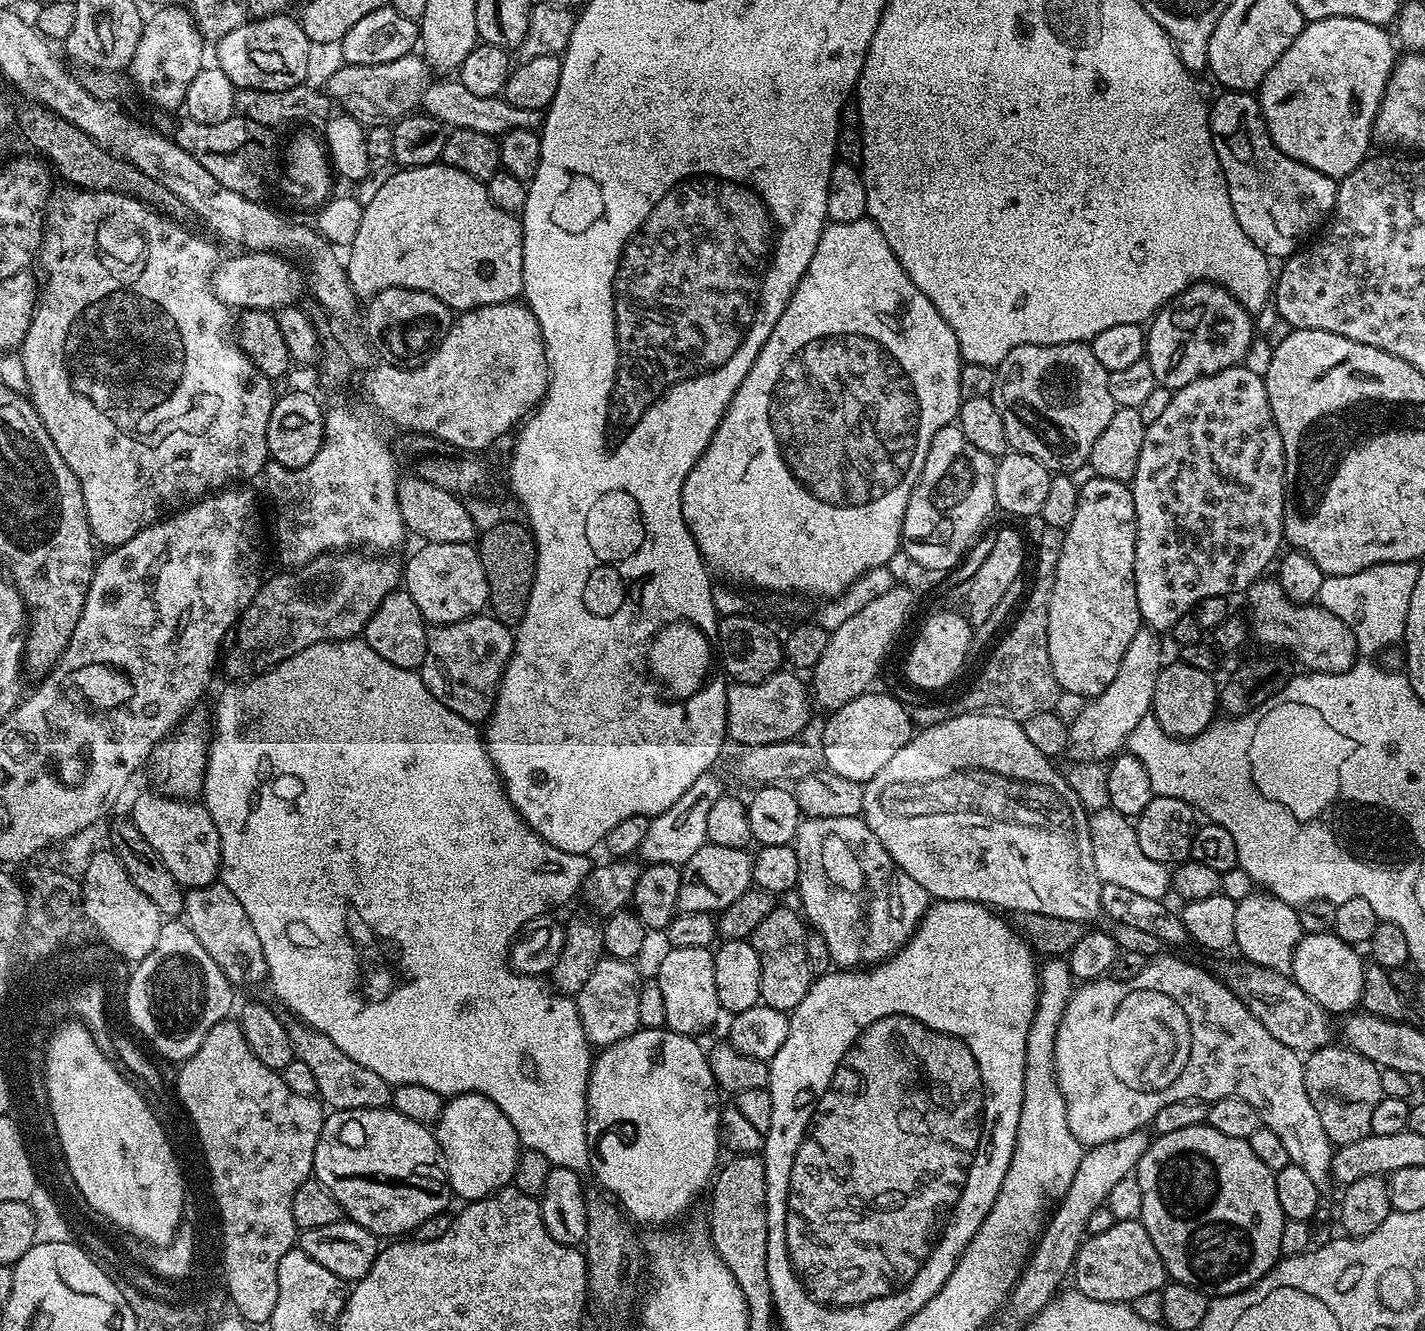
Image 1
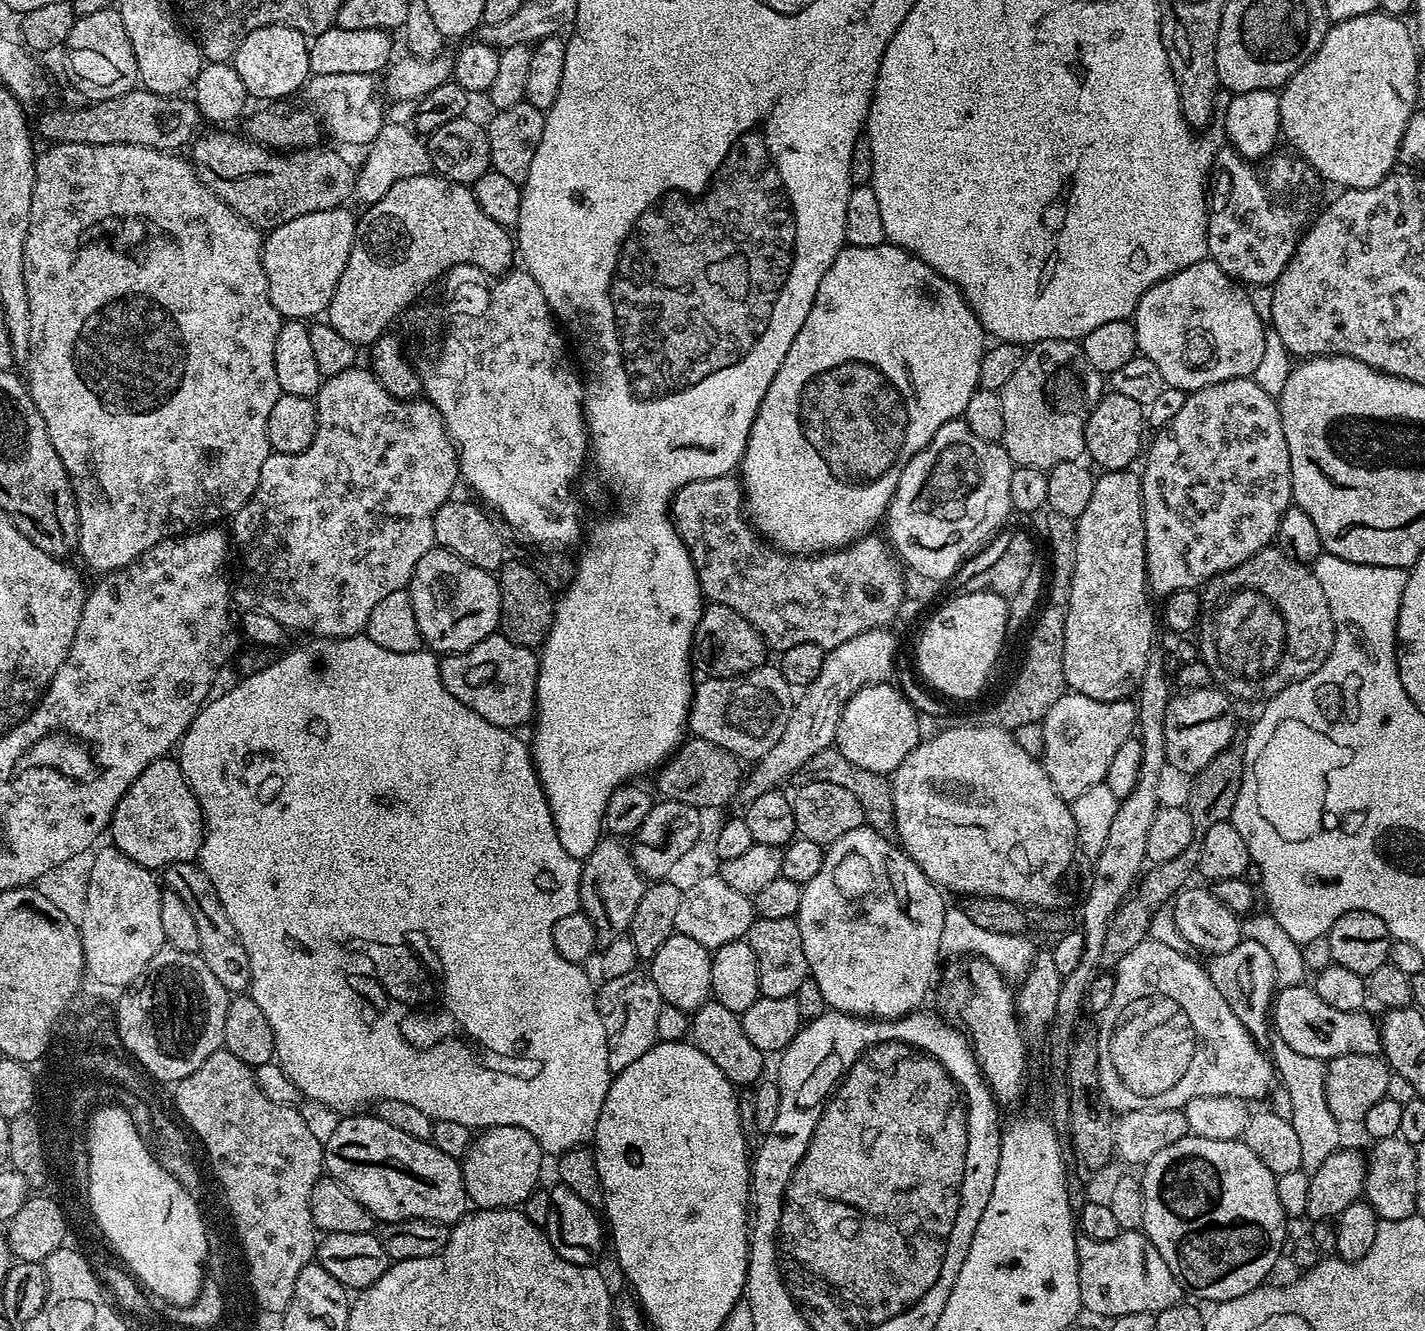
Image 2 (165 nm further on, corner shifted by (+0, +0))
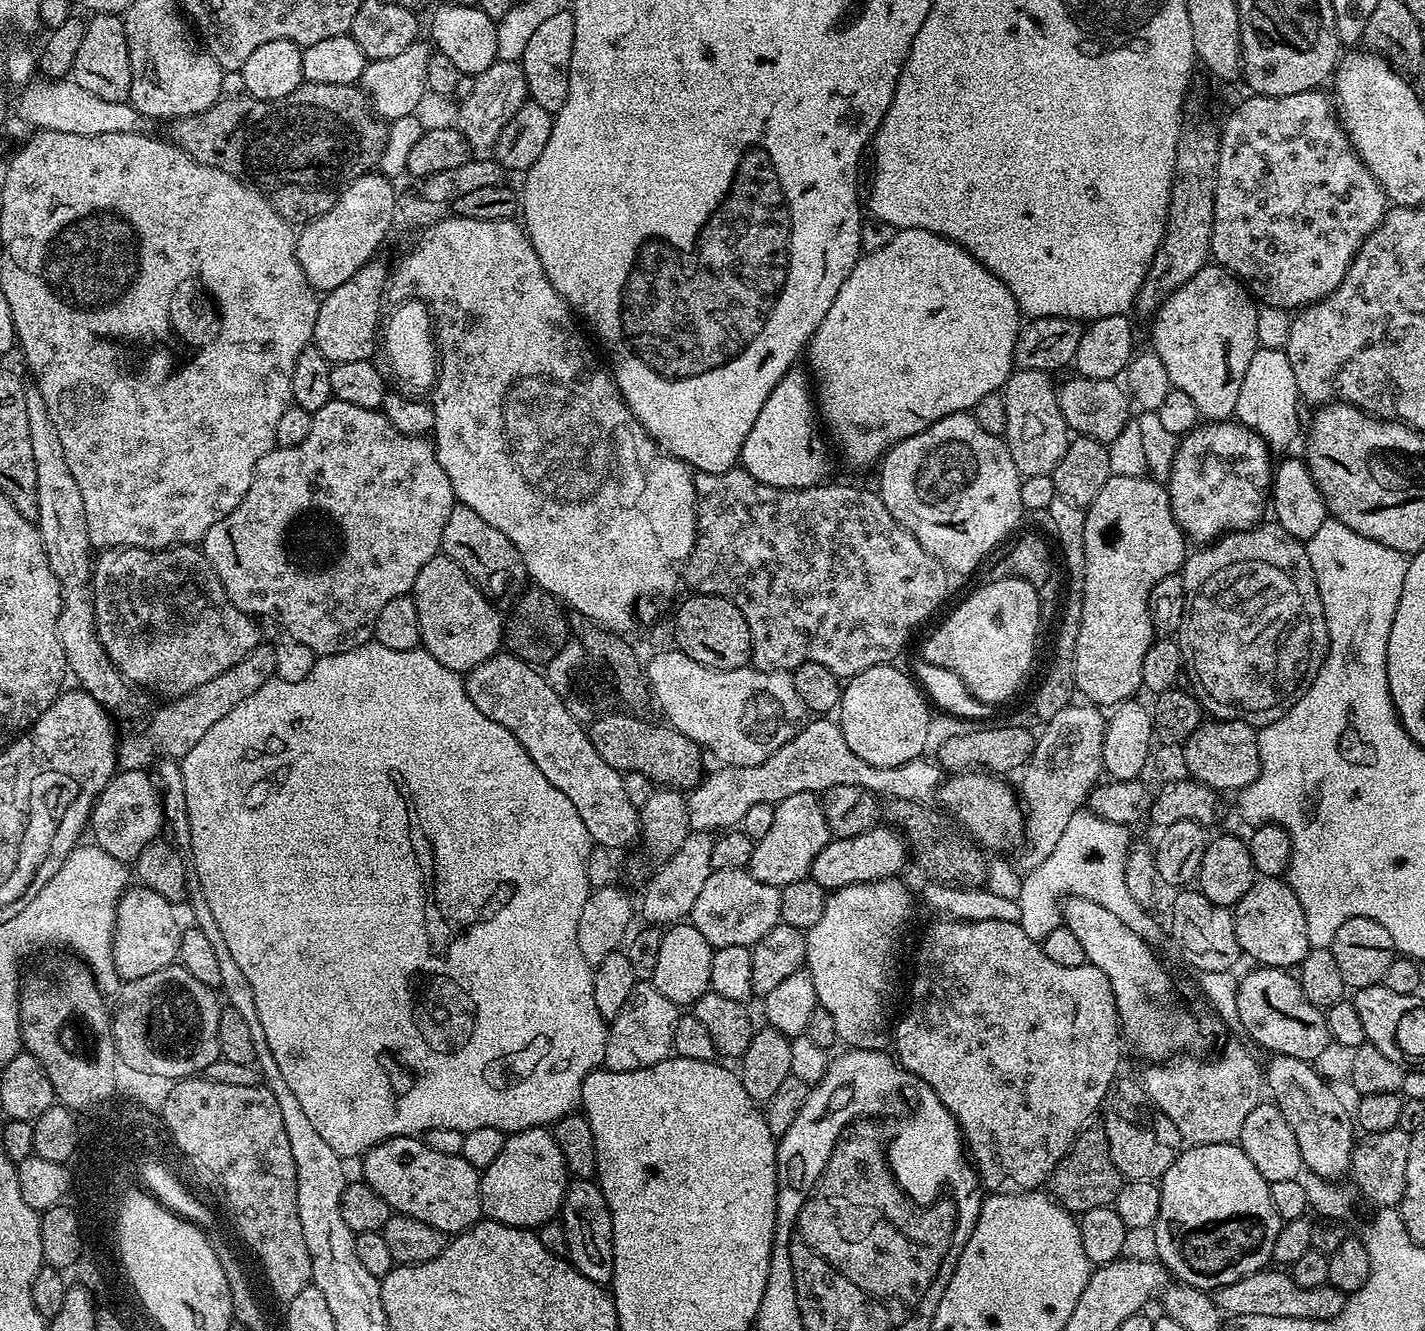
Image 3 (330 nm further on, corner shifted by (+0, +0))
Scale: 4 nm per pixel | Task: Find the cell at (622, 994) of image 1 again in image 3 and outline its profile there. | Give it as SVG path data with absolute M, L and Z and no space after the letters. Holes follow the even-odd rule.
M650 982L637 983L626 1006L608 1024L608 1041L603 1067L610 1072L629 1072L658 1062L673 1055L674 1026L682 1014L681 1009L670 998L662 998Z

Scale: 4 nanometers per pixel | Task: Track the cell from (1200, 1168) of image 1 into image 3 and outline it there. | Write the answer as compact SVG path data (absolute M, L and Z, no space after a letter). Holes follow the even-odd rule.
M1239 1143L1185 1147L1158 1183L1160 1205L1154 1225L1155 1255L1179 1283L1215 1290L1269 1267L1282 1221L1270 1202L1268 1181L1258 1174L1254 1162L1246 1158Z

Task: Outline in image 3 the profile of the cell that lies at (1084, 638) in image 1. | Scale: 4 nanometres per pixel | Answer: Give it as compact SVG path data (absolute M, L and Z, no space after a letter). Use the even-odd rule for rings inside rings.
M1147 475L1138 477L1111 476L1106 482L1106 486L1102 486L1102 490L1098 490L1098 498L1094 498L1094 502L1088 505L1084 517L1086 518L1086 534L1084 535L1086 542L1086 582L1084 583L1084 601L1082 602L1082 622L1078 630L1078 646L1074 658L1074 678L1076 679L1077 693L1087 703L1093 706L1105 706L1104 704L1115 706L1122 703L1123 700L1133 699L1137 695L1136 691L1138 693L1141 691L1142 658L1146 658L1146 650L1150 650L1154 639L1152 621L1148 619L1148 599L1154 586L1158 586L1158 582L1162 582L1162 578L1175 576L1183 569L1186 559L1186 551L1184 552L1186 537L1172 513L1167 487L1159 479L1149 478Z

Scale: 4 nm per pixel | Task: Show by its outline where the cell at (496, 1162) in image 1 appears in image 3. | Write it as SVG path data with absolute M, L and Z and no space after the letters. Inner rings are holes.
M547 1127L527 1128L505 1139L498 1158L480 1172L480 1210L499 1224L539 1230L549 1220L557 1219L570 1173L558 1150L558 1142Z

